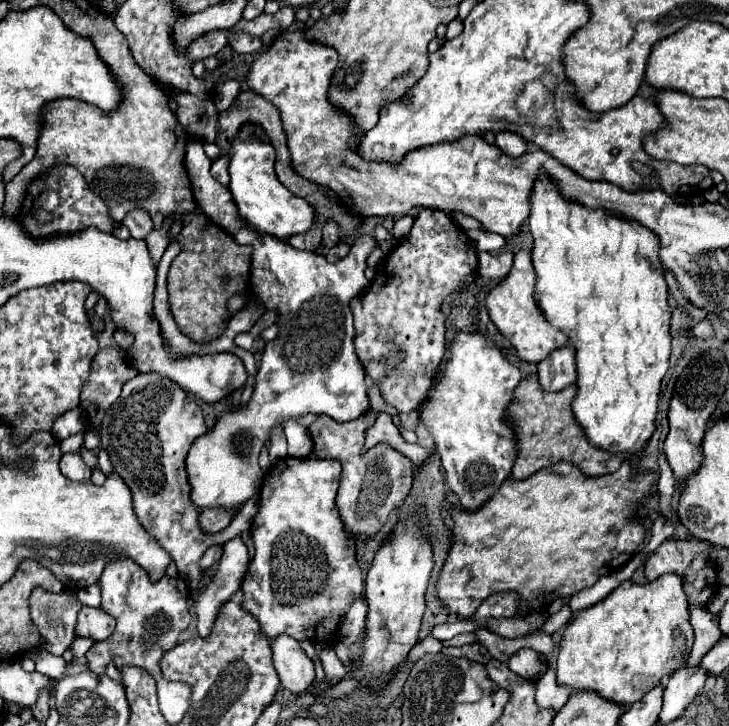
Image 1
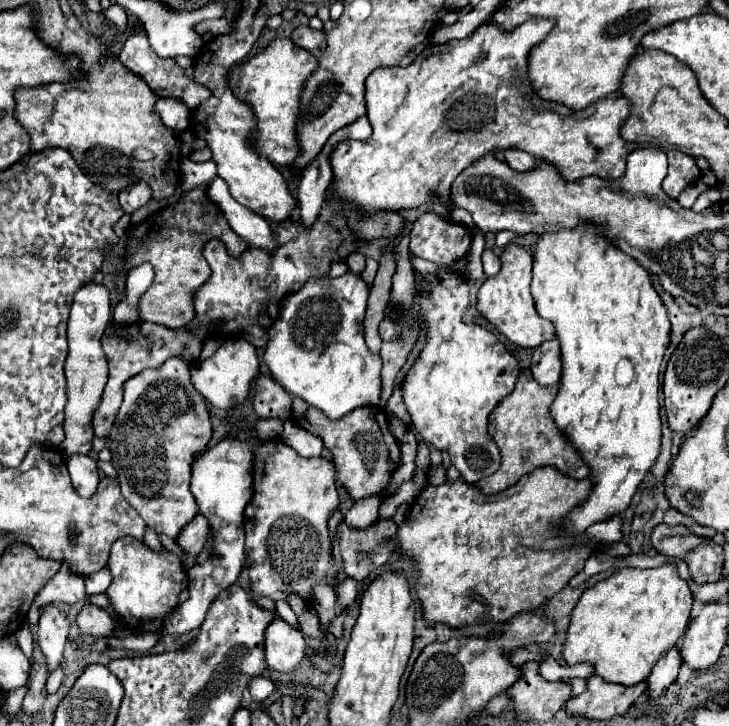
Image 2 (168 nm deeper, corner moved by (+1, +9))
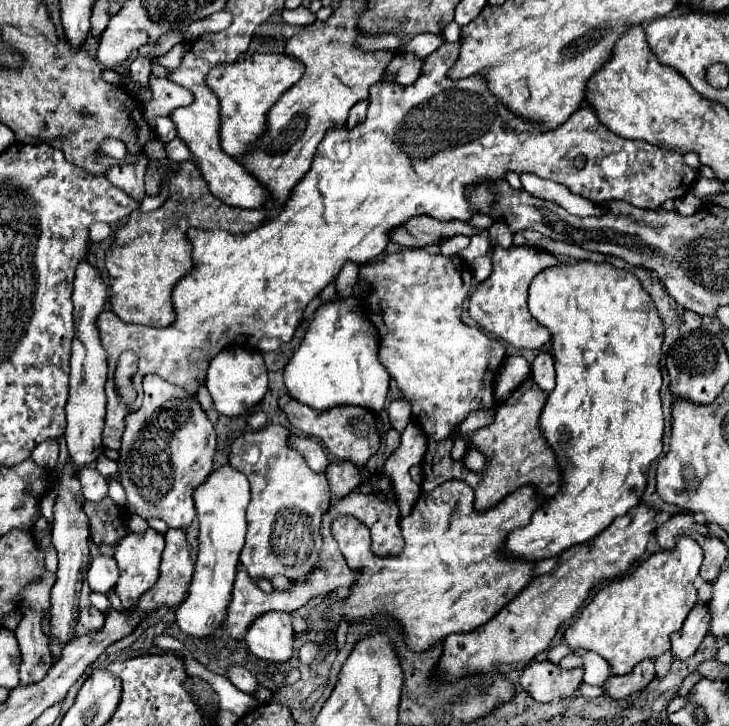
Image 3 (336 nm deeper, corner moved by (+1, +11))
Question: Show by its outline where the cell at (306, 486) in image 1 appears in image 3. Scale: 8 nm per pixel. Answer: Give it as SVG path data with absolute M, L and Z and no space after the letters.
M266 425L256 433L246 433L234 440L231 446L230 465L242 471L252 487L252 501L246 509L248 533L246 545L240 553L240 563L244 565L246 573L252 581L258 579L272 579L274 575L286 575L296 579L290 573L310 573L318 561L318 553L322 549L322 535L320 535L320 521L322 515L328 511L328 481L326 475L314 473L300 453L294 453L284 443L284 427L280 425Z

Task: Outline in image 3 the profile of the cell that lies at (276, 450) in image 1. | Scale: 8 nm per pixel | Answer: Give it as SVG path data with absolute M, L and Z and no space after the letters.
M146 375L144 403L126 415L126 429L120 447L120 483L126 491L126 509L142 519L158 517L168 527L186 529L194 517L192 489L212 471L216 433L198 397L172 385L158 375Z

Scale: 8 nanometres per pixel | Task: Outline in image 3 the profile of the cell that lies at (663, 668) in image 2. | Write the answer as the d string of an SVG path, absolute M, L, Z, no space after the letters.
M700 605L688 613L682 629L672 635L672 649L670 649L672 657L680 661L692 657L704 637L706 637L706 621L702 621L702 605Z

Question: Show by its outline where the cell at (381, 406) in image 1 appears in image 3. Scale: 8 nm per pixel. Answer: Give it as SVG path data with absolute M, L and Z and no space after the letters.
M430 215L424 217L412 217L404 225L396 227L390 233L390 241L398 245L410 245L410 247L424 247L424 245L436 245L442 237L454 237L454 235L474 235L474 227L470 229L468 223L452 219L452 221L440 221Z

